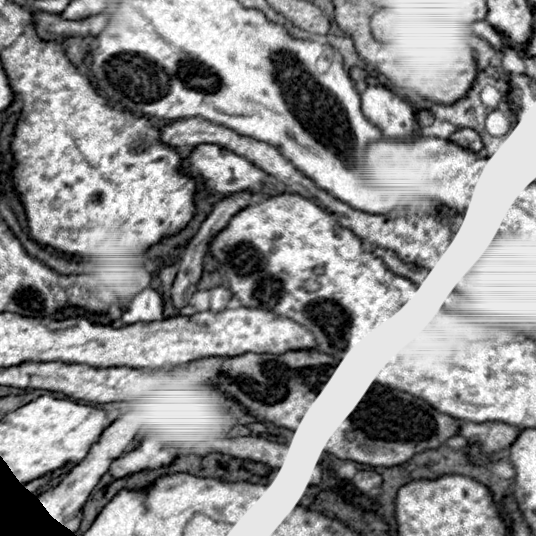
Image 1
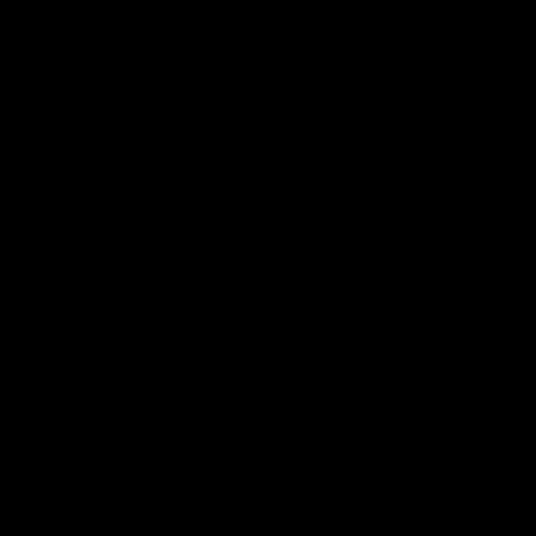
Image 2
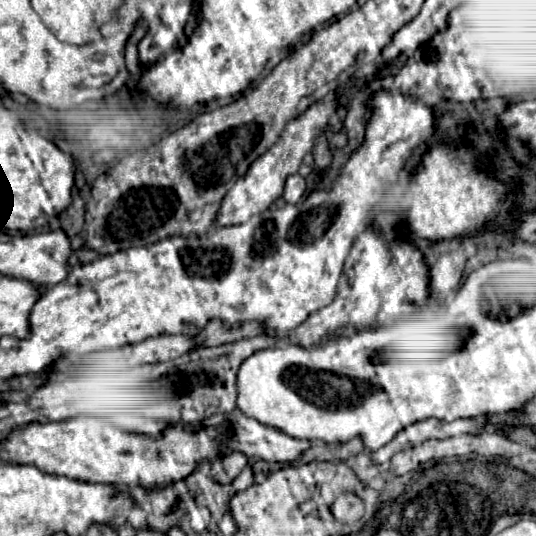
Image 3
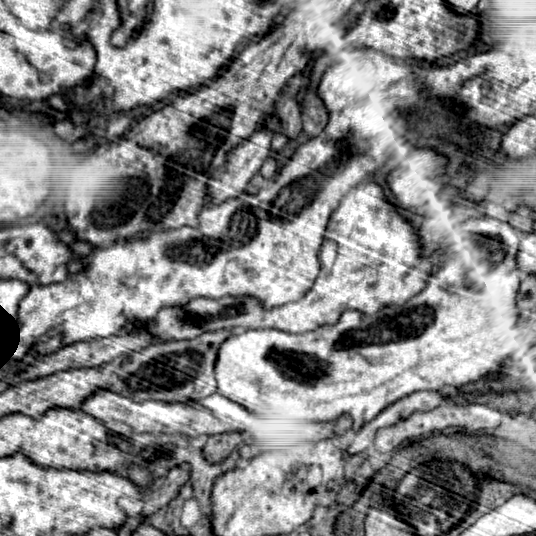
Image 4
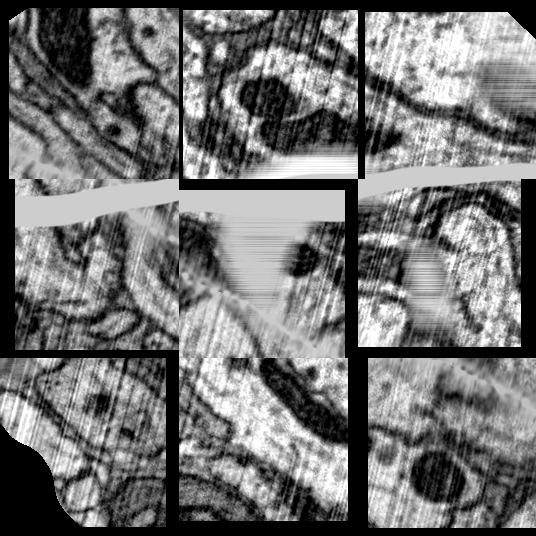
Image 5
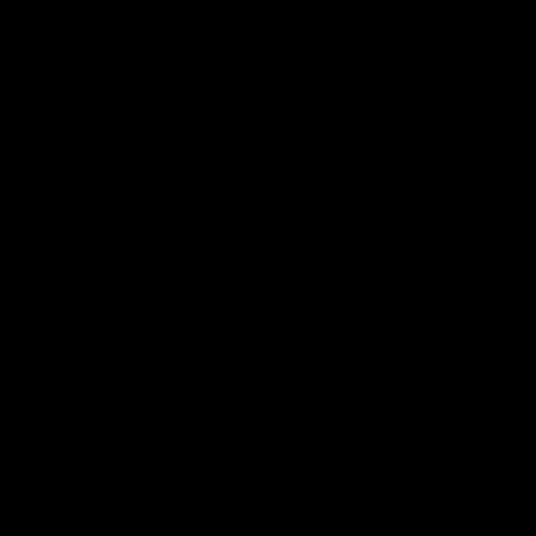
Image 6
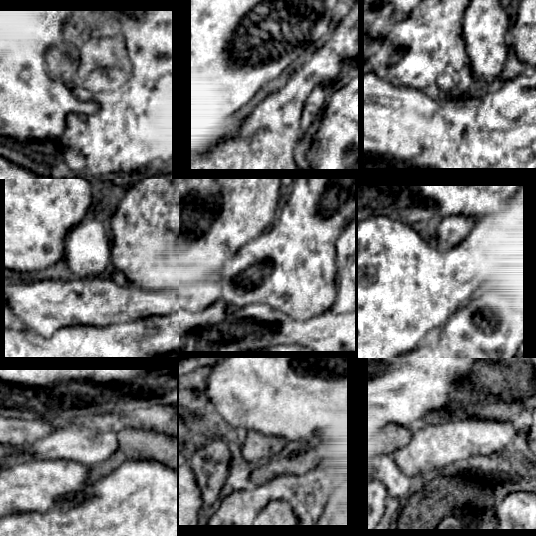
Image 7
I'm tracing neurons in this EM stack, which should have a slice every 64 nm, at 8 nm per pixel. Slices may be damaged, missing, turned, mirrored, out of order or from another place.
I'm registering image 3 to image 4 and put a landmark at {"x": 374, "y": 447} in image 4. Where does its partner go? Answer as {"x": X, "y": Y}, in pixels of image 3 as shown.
{"x": 385, "y": 470}

